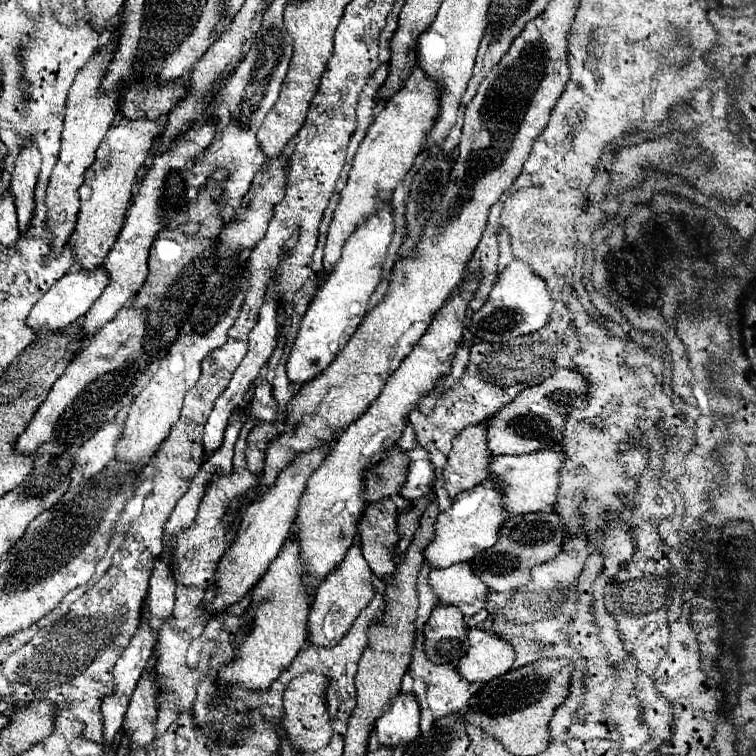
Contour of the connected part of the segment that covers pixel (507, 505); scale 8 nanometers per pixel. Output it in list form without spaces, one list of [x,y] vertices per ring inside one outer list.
[[[540,450],[520,456],[494,456],[492,464],[488,466],[488,472],[496,490],[502,494],[504,510],[508,512],[508,516],[552,510],[552,504],[556,500],[558,470],[562,466],[562,460],[564,456],[558,450]]]

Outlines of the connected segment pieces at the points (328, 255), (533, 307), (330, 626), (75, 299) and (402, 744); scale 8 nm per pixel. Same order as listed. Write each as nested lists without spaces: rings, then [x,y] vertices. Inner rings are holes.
[[[416,66],[410,78],[406,80],[404,88],[396,92],[378,112],[372,126],[368,128],[360,148],[354,156],[354,164],[348,172],[348,182],[340,192],[340,202],[334,210],[334,218],[330,222],[326,246],[324,246],[324,260],[322,260],[322,276],[328,276],[340,260],[340,252],[344,248],[344,240],[368,218],[374,216],[390,198],[396,186],[404,180],[408,170],[412,168],[414,158],[420,154],[424,136],[428,128],[436,120],[438,98],[436,98],[436,82],[428,80],[424,72]]]
[[[514,260],[498,274],[488,300],[478,312],[472,314],[468,330],[474,334],[474,338],[482,342],[500,344],[516,336],[524,336],[540,330],[546,324],[550,312],[552,312],[552,300],[544,280],[538,278],[526,264]]]
[[[356,542],[348,550],[344,562],[320,584],[320,588],[314,594],[314,602],[312,602],[312,608],[308,614],[308,622],[306,622],[308,642],[312,646],[324,646],[324,648],[336,646],[340,642],[340,638],[348,632],[348,628],[354,624],[360,610],[364,606],[368,606],[372,598],[374,598],[372,570],[360,552],[360,544]]]
[[[96,268],[92,272],[82,272],[82,270],[74,270],[70,274],[64,274],[32,308],[30,316],[28,316],[28,326],[38,332],[58,332],[62,328],[66,328],[68,324],[76,322],[84,312],[90,310],[90,306],[98,300],[98,296],[102,294],[102,290],[108,284],[108,276],[104,272],[104,268]]]
[[[400,692],[388,712],[376,722],[376,742],[386,748],[406,748],[420,734],[420,708],[410,694]]]

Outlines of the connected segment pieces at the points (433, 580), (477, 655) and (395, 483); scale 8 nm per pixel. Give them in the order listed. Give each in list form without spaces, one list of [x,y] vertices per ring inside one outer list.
[[[468,562],[430,570],[428,584],[440,604],[456,604],[464,616],[474,616],[488,596],[488,586],[472,572]]]
[[[474,628],[468,632],[468,642],[470,648],[458,662],[456,672],[470,684],[490,682],[512,668],[516,656],[508,640]]]
[[[394,446],[392,452],[388,452],[388,456],[380,460],[380,464],[376,464],[368,476],[364,476],[364,500],[374,502],[384,496],[396,496],[406,480],[408,464],[410,460],[406,454]]]

